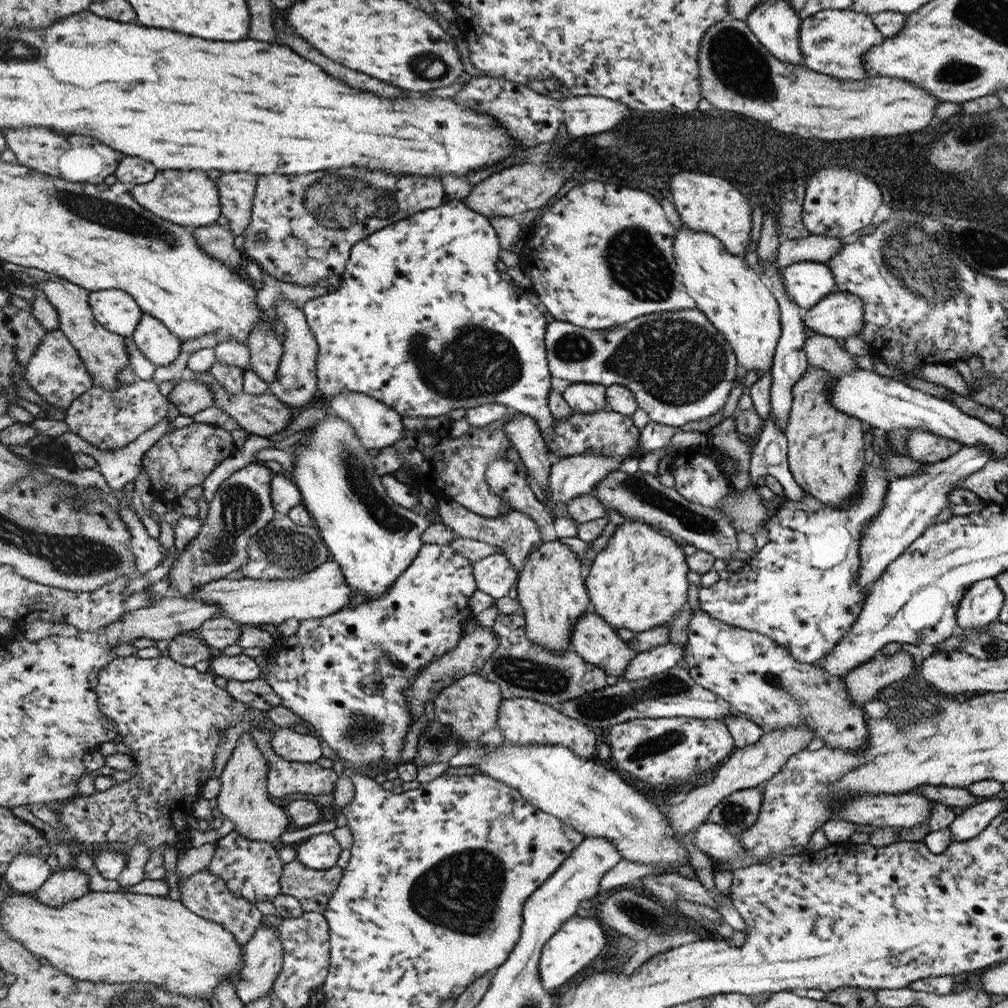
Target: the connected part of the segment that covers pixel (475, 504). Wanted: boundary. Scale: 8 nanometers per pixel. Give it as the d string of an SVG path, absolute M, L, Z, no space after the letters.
M428 427L416 430L405 429L404 438L398 439L392 446L381 448L380 454L375 456L375 469L377 473L395 473L402 466L414 468L418 472L427 471L434 478L434 488L442 490L448 498L458 502L470 510L486 518L507 516L513 508L497 494L491 492L487 483L487 466L496 459L507 457L508 448L513 447L503 429L489 430L485 427L472 427L462 438L446 436L445 430Z

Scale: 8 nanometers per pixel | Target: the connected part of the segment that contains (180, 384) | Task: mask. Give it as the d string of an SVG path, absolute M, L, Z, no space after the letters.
M183 378L175 384L169 395L170 404L176 406L181 415L194 416L215 402L211 388L202 381Z

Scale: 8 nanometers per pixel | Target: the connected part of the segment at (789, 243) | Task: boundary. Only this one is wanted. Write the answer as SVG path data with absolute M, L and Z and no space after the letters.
M810 235L799 239L783 239L775 265L783 269L797 262L828 262L843 246L842 239Z

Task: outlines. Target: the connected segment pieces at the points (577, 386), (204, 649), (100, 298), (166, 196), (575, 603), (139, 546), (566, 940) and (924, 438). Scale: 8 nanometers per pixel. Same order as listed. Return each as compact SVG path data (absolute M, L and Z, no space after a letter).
M570 383L564 390L563 397L572 411L593 413L608 408L606 392L607 387L601 384Z
M181 632L168 641L168 657L188 667L194 667L196 662L202 660L210 660L215 654L214 649L204 644L195 633Z
M123 290L90 292L89 300L95 319L113 333L131 337L143 318L142 309L135 297Z
M160 170L160 176L148 184L130 186L132 196L144 204L144 209L156 212L180 226L202 227L212 225L220 218L218 190L206 172L184 172L184 170Z
M556 539L540 544L527 557L524 569L519 573L517 599L520 613L527 622L527 637L553 653L562 654L570 650L571 632L590 606L588 602L591 598L588 598L580 568L582 564L578 562L576 554Z
M121 502L119 515L129 528L130 552L136 559L135 576L142 576L158 567L162 561L163 553L159 539L152 538L145 529L143 522L136 517L136 513L126 503Z
M574 915L568 919L558 932L548 939L547 944L543 948L541 954L541 962L539 963L541 979L545 989L554 989L562 986L564 982L568 982L572 976L576 976L578 972L582 972L604 948L606 938L604 932L600 928L600 924L596 922L594 915L582 917Z
M908 428L908 456L915 462L937 463L950 458L962 449L962 444L945 436L936 436L921 428Z

